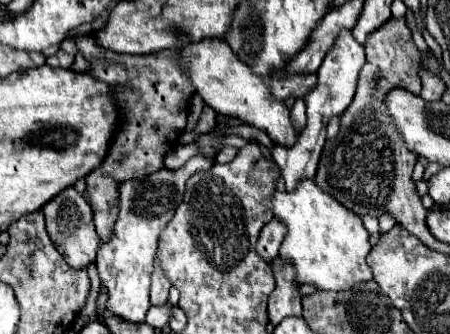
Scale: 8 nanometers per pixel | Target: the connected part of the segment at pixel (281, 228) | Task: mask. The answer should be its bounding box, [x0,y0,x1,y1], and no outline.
[256,218,286,262]

